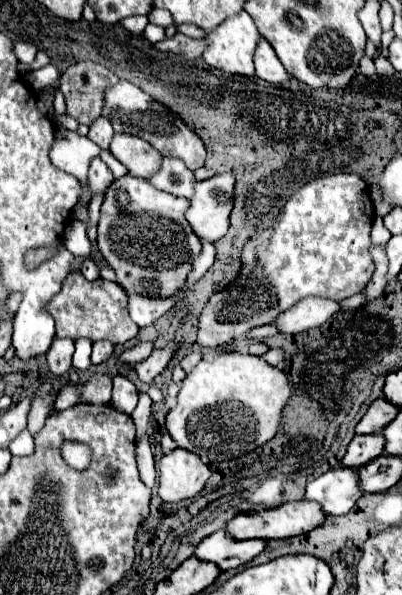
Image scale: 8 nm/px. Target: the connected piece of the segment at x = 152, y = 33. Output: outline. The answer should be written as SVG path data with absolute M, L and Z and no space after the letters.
M150 23L150 25L144 29L144 35L146 35L146 39L148 39L150 43L158 43L158 41L164 39L164 27Z

